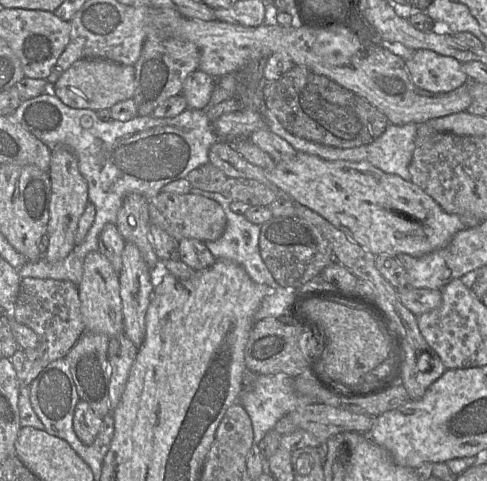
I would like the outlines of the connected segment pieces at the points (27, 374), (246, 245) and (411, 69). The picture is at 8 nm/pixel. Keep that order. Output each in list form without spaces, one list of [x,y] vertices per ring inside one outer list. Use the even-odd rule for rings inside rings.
[[[21,278],[20,280],[20,287],[19,287],[19,293],[16,298],[15,303],[10,309],[10,315],[19,323],[25,325],[26,327],[30,328],[33,330],[38,338],[39,338],[39,343],[35,348],[32,349],[19,349],[17,350],[13,356],[10,358],[10,361],[15,369],[16,376],[19,382],[19,390],[21,386],[30,386],[30,384],[34,381],[36,376],[51,362],[65,358],[69,351],[73,348],[73,346],[77,343],[78,339],[80,336],[84,333],[84,324],[82,321],[82,316],[81,316],[81,303],[80,303],[80,298],[79,298],[79,292],[78,292],[78,286],[73,284],[70,281],[62,281],[62,280],[53,280],[53,279],[38,279],[38,278]]]
[[[192,188],[192,194],[201,195],[219,203],[227,217],[227,226],[224,234],[215,241],[208,241],[205,246],[216,259],[233,261],[242,266],[249,277],[258,284],[265,284],[271,289],[276,289],[279,284],[275,281],[266,264],[264,263],[259,250],[259,236],[261,226],[253,224],[247,220],[245,215],[234,213],[230,208],[230,203],[221,193],[208,192],[201,189]]]
[[[429,49],[416,50],[405,64],[413,83],[428,92],[450,92],[469,81],[461,62]]]

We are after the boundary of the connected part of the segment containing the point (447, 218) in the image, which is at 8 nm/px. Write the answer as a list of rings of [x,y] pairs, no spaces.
[[[297,152],[293,158],[276,162],[272,170],[264,171],[267,179],[294,202],[316,212],[344,232],[350,240],[374,255],[408,254],[420,257],[444,248],[457,232],[467,228],[460,216],[445,212],[432,197],[412,181],[385,173],[367,161],[328,161],[315,155]]]

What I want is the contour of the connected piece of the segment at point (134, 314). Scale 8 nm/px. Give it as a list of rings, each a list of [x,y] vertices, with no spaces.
[[[126,242],[119,273],[123,333],[138,349],[146,334],[146,313],[154,290],[151,270],[136,245]]]

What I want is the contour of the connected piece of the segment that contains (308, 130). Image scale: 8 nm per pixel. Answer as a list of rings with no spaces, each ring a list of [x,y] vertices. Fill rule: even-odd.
[[[294,65],[280,79],[264,82],[261,91],[267,108],[291,134],[324,146],[354,148],[380,137],[390,122],[366,99],[311,69]]]

